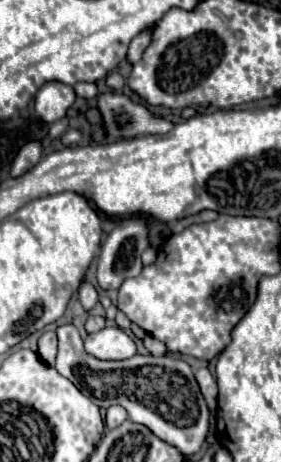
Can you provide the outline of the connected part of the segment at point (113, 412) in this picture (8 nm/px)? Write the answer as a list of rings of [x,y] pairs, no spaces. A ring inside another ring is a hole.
[[[111,405],[105,413],[105,425],[107,429],[119,427],[123,421],[127,421],[127,411],[121,405]]]

